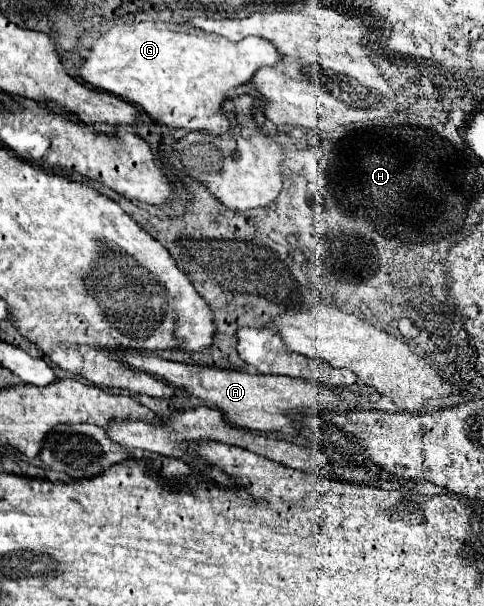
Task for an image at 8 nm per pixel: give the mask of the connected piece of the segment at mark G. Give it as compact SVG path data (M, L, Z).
M138 22L114 26L96 40L90 58L78 68L78 76L98 90L140 106L160 124L226 134L232 128L232 116L222 112L228 90L248 84L258 68L280 62L282 56L270 40L250 36L240 42L230 42L224 36L202 32L194 26Z

